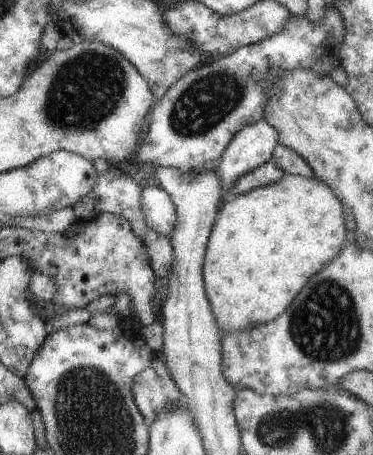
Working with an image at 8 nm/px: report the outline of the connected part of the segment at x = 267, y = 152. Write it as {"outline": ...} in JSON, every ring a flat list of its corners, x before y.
{"outline":[[264,118,237,131,216,167,224,195,236,180,271,159,278,138,277,131]]}

